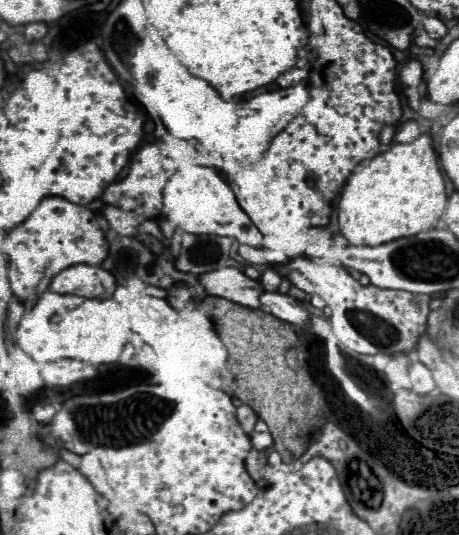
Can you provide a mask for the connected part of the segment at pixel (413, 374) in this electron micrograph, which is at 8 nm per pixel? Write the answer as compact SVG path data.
M414 363L414 365L410 367L408 375L410 375L410 381L412 381L412 391L414 391L414 393L426 395L426 393L430 393L430 391L436 387L436 383L434 383L434 379L432 379L432 373L430 373L428 367L424 367L422 363Z

